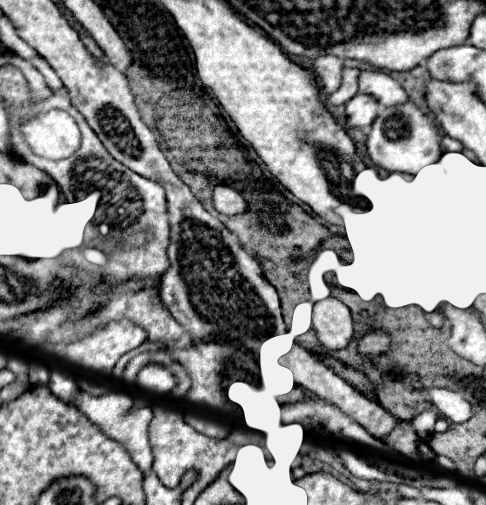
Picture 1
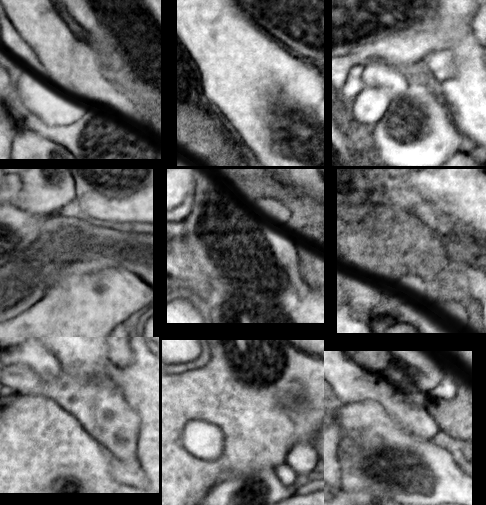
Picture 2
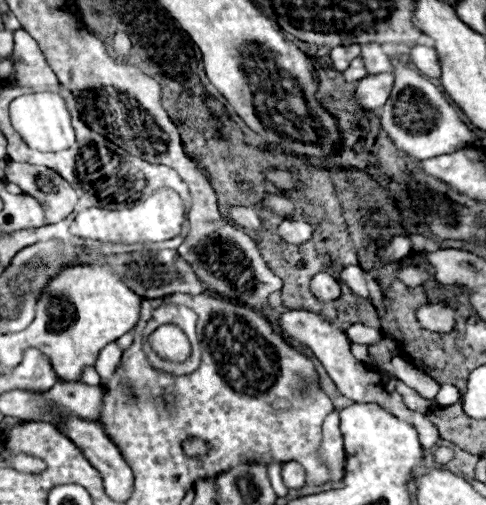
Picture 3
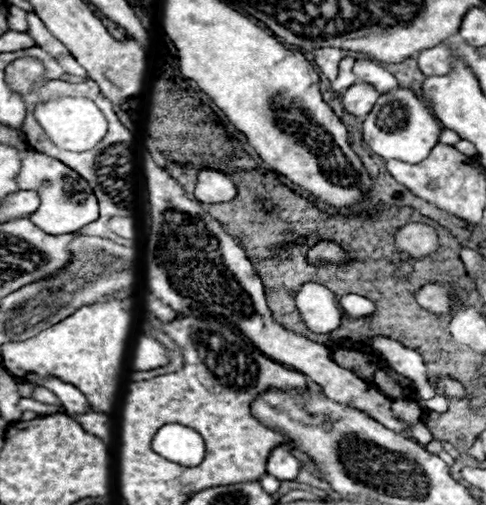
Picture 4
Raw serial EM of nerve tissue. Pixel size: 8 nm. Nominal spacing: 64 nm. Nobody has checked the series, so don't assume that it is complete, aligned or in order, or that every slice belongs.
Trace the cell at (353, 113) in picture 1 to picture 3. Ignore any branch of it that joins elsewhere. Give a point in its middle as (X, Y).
(372, 92)

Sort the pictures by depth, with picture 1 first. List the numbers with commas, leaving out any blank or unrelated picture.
1, 4, 2, 3

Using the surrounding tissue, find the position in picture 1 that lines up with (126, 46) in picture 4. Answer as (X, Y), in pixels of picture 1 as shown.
(97, 53)

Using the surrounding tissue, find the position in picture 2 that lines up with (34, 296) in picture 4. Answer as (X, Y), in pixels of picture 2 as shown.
(14, 277)

